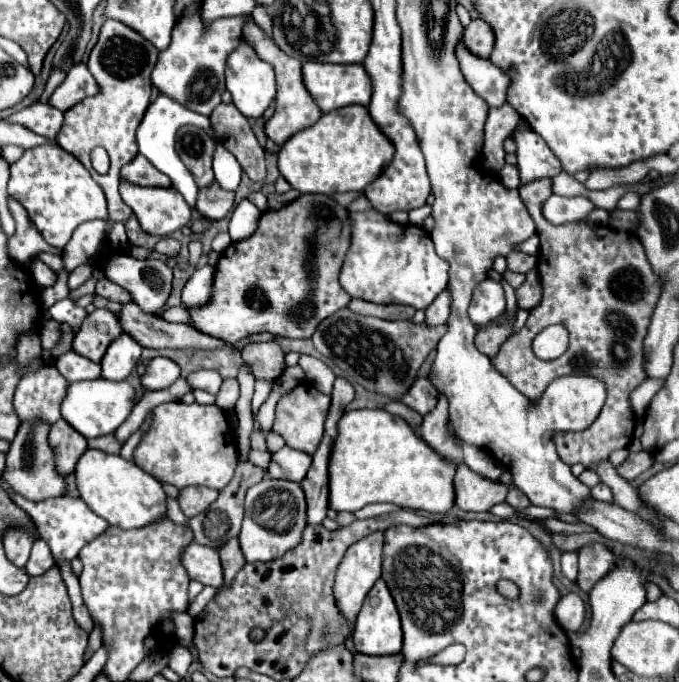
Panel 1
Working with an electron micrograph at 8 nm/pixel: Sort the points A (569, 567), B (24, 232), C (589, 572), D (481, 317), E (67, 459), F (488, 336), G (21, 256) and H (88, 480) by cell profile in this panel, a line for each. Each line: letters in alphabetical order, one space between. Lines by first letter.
A
B G
C
D
E
F
H

